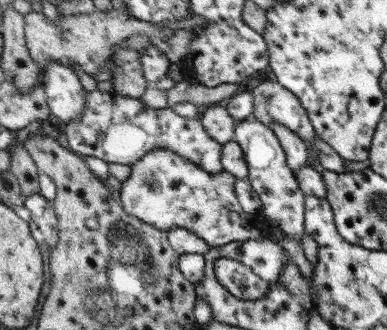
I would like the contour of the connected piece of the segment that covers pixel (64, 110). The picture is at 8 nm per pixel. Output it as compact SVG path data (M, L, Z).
M50 63L39 73L45 99L52 114L63 122L78 121L86 109L86 92L72 68Z

